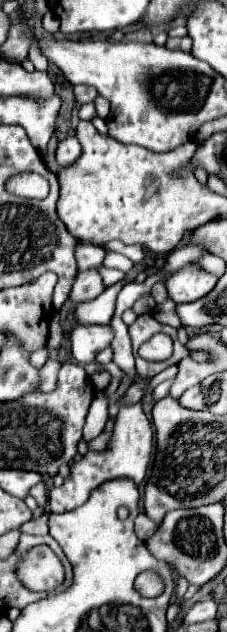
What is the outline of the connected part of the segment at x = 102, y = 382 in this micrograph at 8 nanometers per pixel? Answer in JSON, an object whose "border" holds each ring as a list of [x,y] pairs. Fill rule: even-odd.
{"border":[[[100,371],[100,373],[96,373],[96,375],[90,375],[90,379],[92,379],[96,391],[104,391],[104,389],[108,387],[108,383],[112,381],[112,377],[110,377],[108,371]]]}

